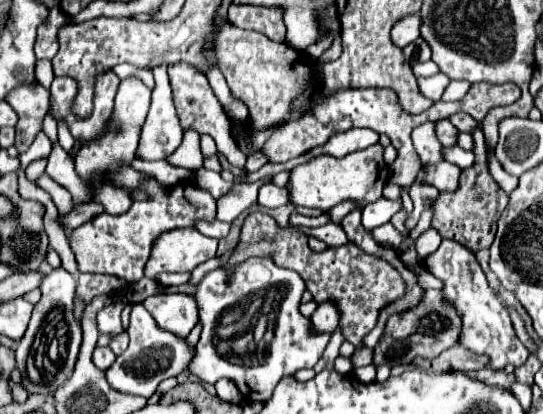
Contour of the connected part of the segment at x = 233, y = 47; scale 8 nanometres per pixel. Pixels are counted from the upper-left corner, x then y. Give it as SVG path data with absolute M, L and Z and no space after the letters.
M228 20L217 36L217 58L231 94L247 106L253 130L279 124L283 118L289 118L291 102L311 82L311 64L301 64L309 62L301 52L289 44L273 42L261 33L239 29Z

